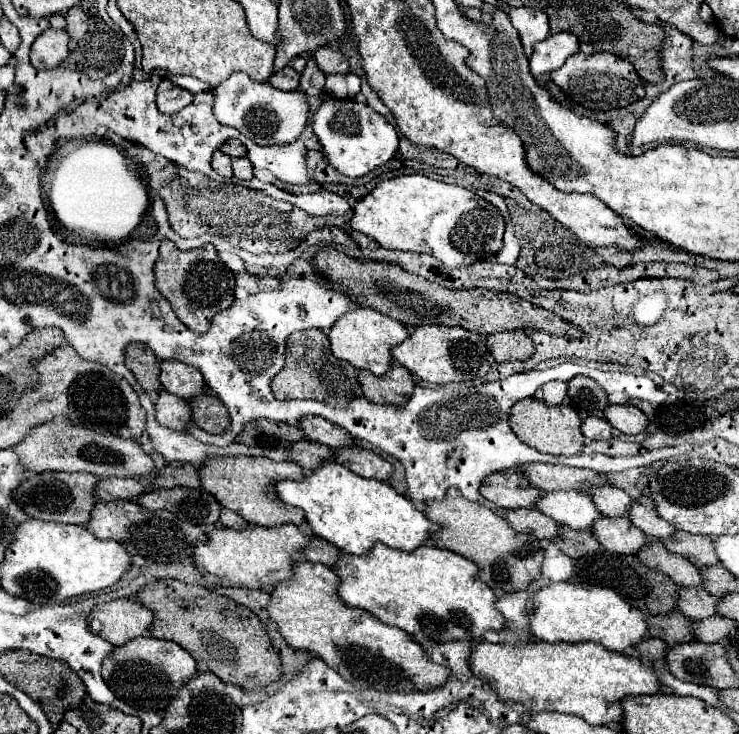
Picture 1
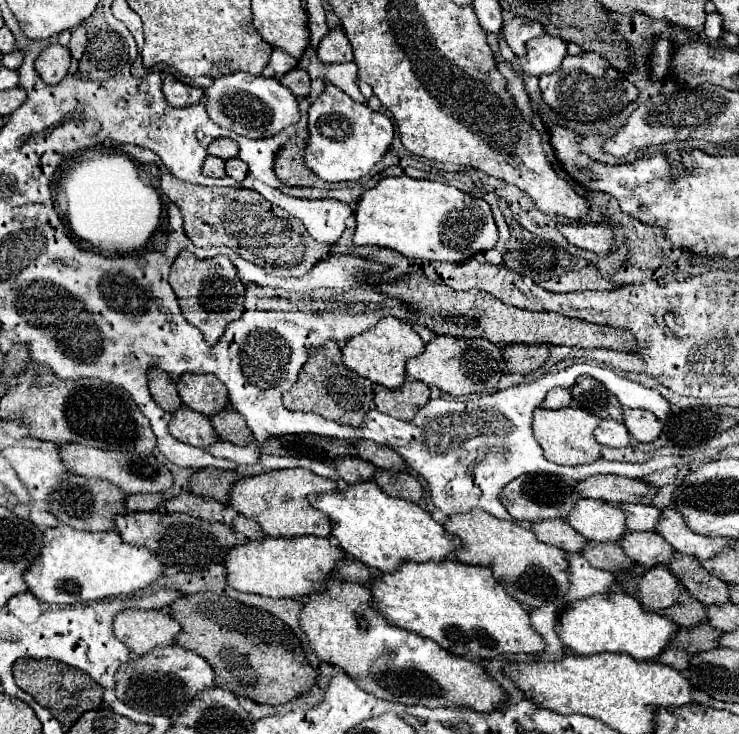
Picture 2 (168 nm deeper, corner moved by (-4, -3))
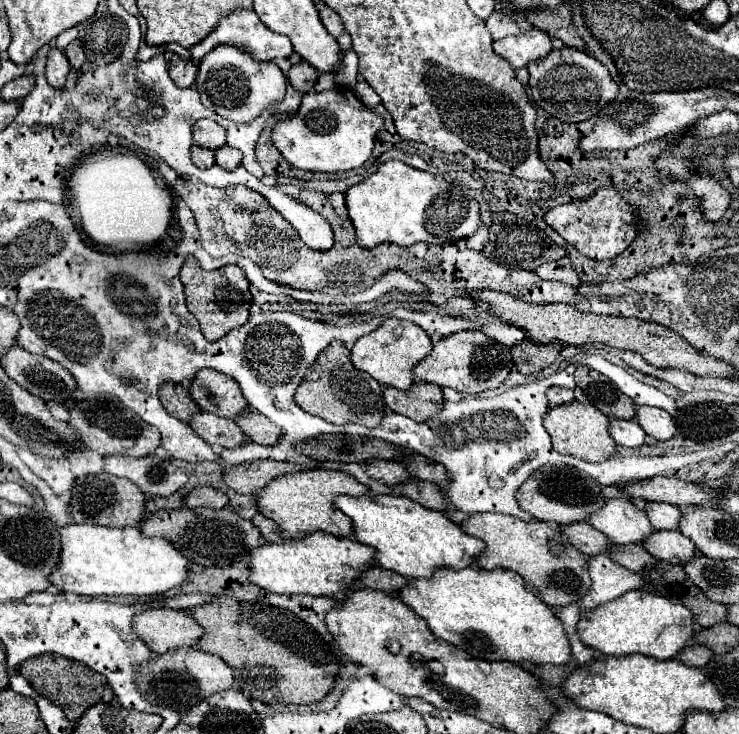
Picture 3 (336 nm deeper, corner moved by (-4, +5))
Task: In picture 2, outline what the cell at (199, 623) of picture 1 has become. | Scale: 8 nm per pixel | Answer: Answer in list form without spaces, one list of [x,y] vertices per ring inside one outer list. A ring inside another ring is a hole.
[[[214,592],[186,594],[170,604],[168,614],[180,624],[176,644],[200,654],[216,672],[216,686],[258,704],[284,704],[306,692],[318,672],[308,664],[300,640],[272,614]]]

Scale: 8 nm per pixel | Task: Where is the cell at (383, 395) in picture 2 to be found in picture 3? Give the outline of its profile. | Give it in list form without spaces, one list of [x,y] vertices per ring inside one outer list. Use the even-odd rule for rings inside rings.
[[[416,382],[406,392],[396,388],[384,388],[384,400],[386,406],[392,408],[396,414],[408,416],[414,422],[426,422],[428,418],[436,416],[444,406],[442,388],[426,382]]]

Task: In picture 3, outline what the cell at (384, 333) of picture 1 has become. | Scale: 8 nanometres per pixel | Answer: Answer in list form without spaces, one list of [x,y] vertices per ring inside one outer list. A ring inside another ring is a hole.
[[[388,318],[378,330],[356,340],[356,344],[352,346],[352,362],[358,370],[368,372],[376,382],[384,386],[410,390],[410,386],[414,384],[416,364],[424,360],[432,352],[432,348],[434,348],[432,340],[420,326],[398,318]]]

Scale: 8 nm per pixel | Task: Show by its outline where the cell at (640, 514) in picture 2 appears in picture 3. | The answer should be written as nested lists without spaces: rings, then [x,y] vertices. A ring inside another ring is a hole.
[[[648,502],[644,506],[644,512],[656,530],[678,530],[682,520],[682,510],[664,502]]]

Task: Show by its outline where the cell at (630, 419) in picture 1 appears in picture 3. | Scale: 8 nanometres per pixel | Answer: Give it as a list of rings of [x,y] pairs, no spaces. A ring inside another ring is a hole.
[[[640,406],[636,410],[636,422],[654,440],[670,440],[676,434],[676,424],[668,412],[652,406]]]

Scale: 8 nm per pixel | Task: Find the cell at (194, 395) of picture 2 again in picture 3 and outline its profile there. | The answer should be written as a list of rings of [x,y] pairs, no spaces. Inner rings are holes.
[[[204,368],[194,376],[190,396],[200,410],[222,418],[236,418],[248,408],[236,380],[210,368]]]

